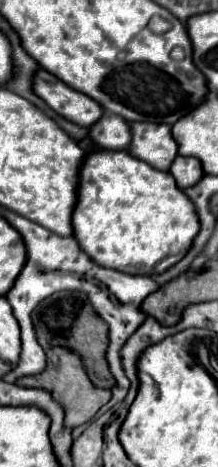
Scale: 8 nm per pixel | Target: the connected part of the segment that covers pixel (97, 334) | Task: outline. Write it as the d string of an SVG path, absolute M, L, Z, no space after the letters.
M56 292L50 298L42 300L36 310L32 312L34 328L38 342L44 350L52 346L62 346L68 350L74 350L92 380L98 388L112 388L116 384L114 376L110 374L108 362L106 362L106 348L108 348L108 328L104 320L94 312L92 304L88 302L88 296L84 292Z

